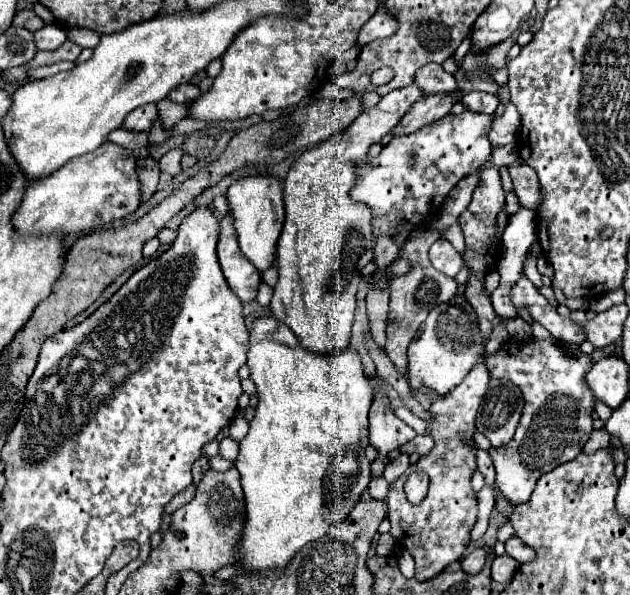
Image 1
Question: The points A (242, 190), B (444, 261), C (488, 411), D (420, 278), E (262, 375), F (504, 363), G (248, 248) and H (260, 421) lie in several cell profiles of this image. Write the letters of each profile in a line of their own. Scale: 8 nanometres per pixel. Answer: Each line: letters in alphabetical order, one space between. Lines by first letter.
A G
B
C
D
E H
F

